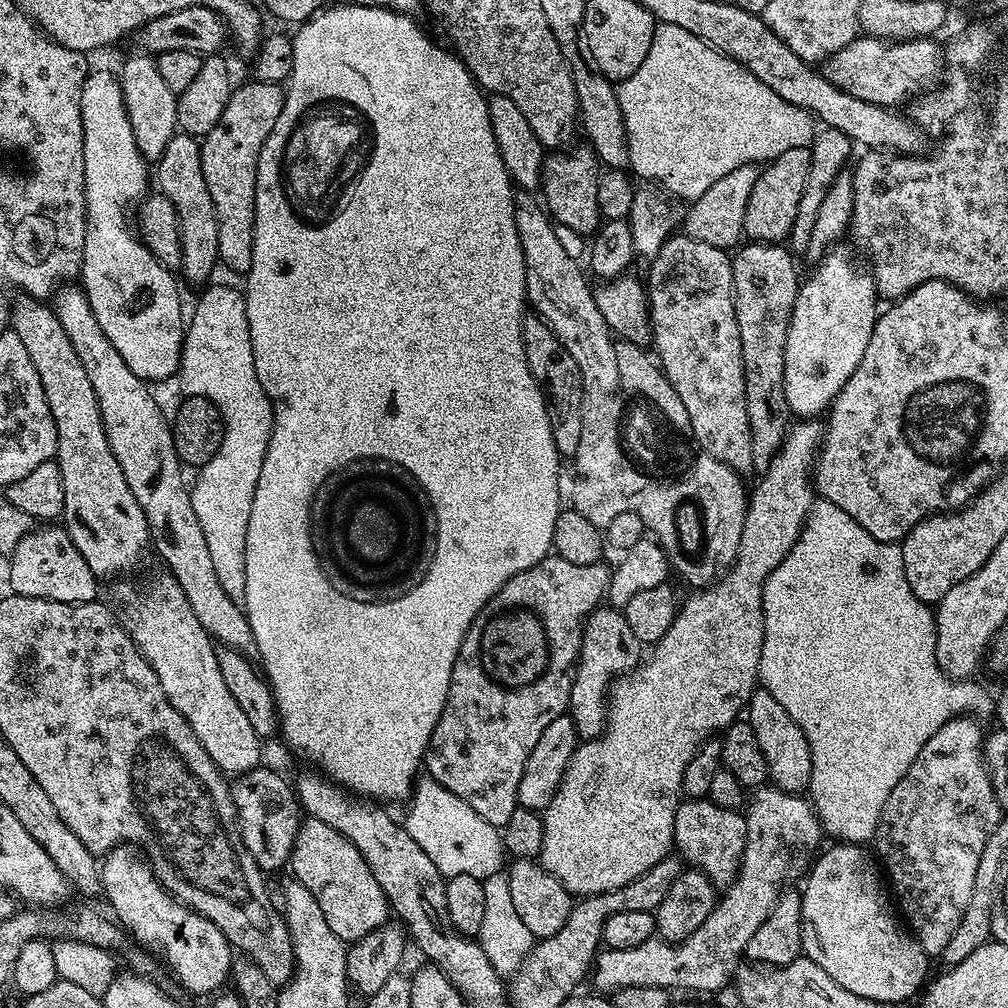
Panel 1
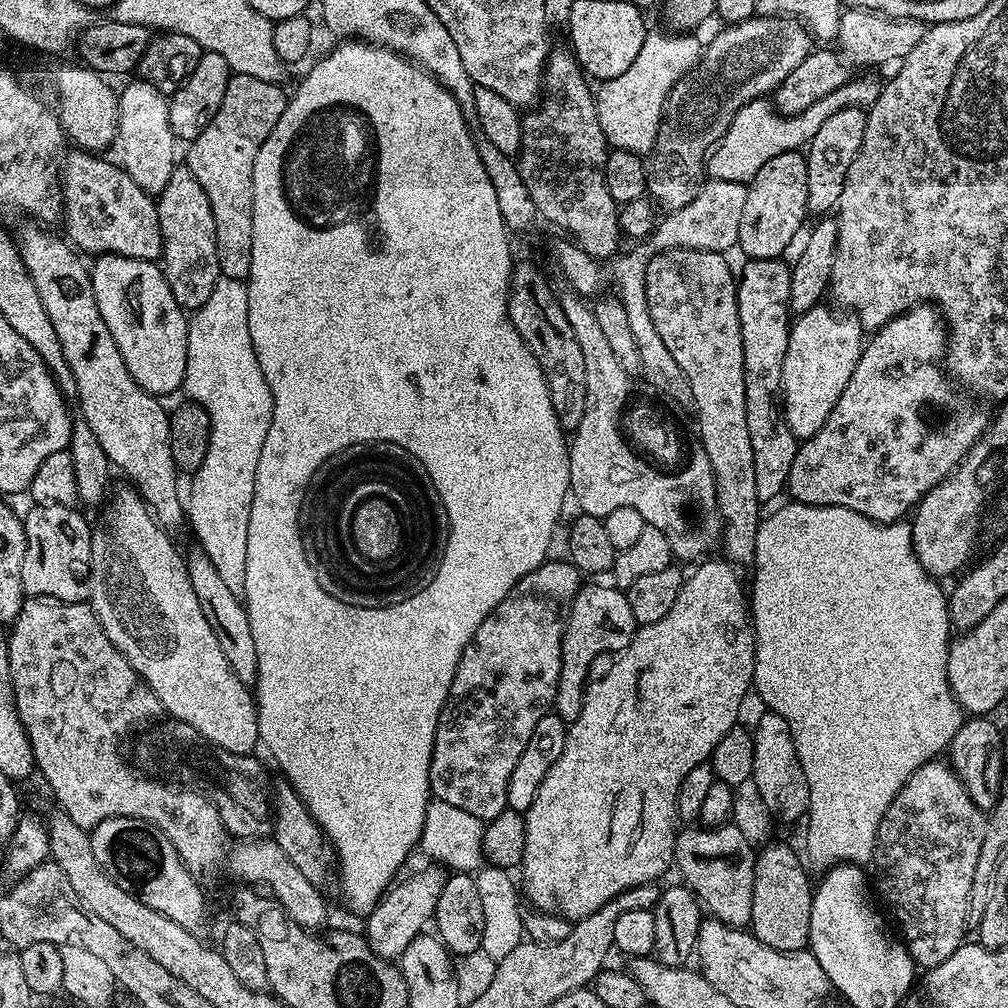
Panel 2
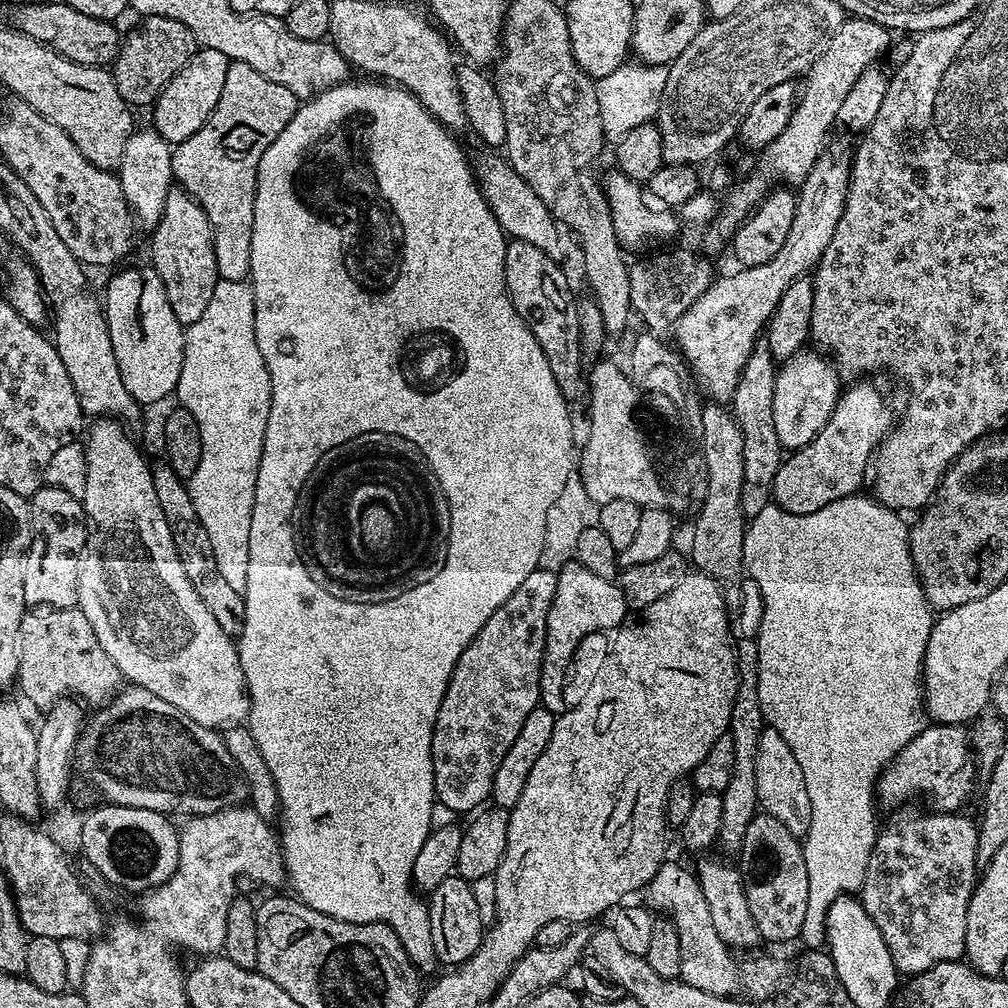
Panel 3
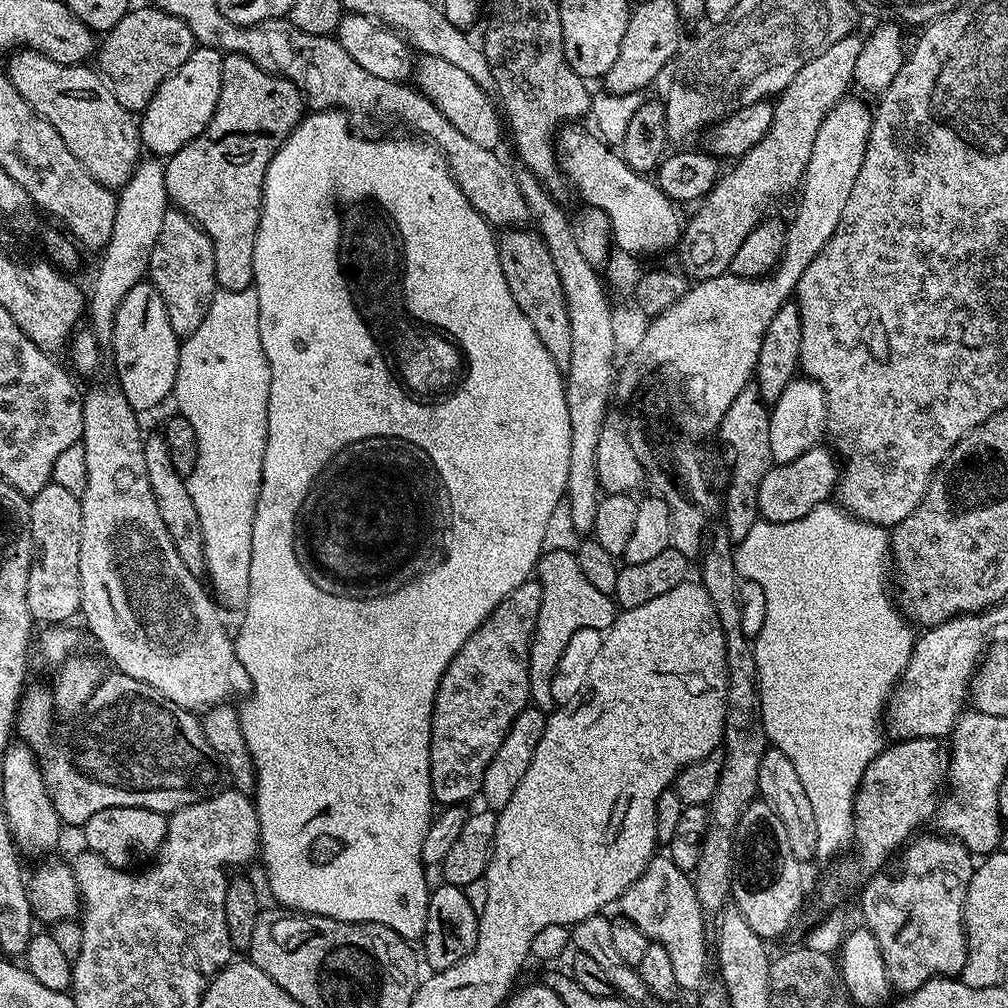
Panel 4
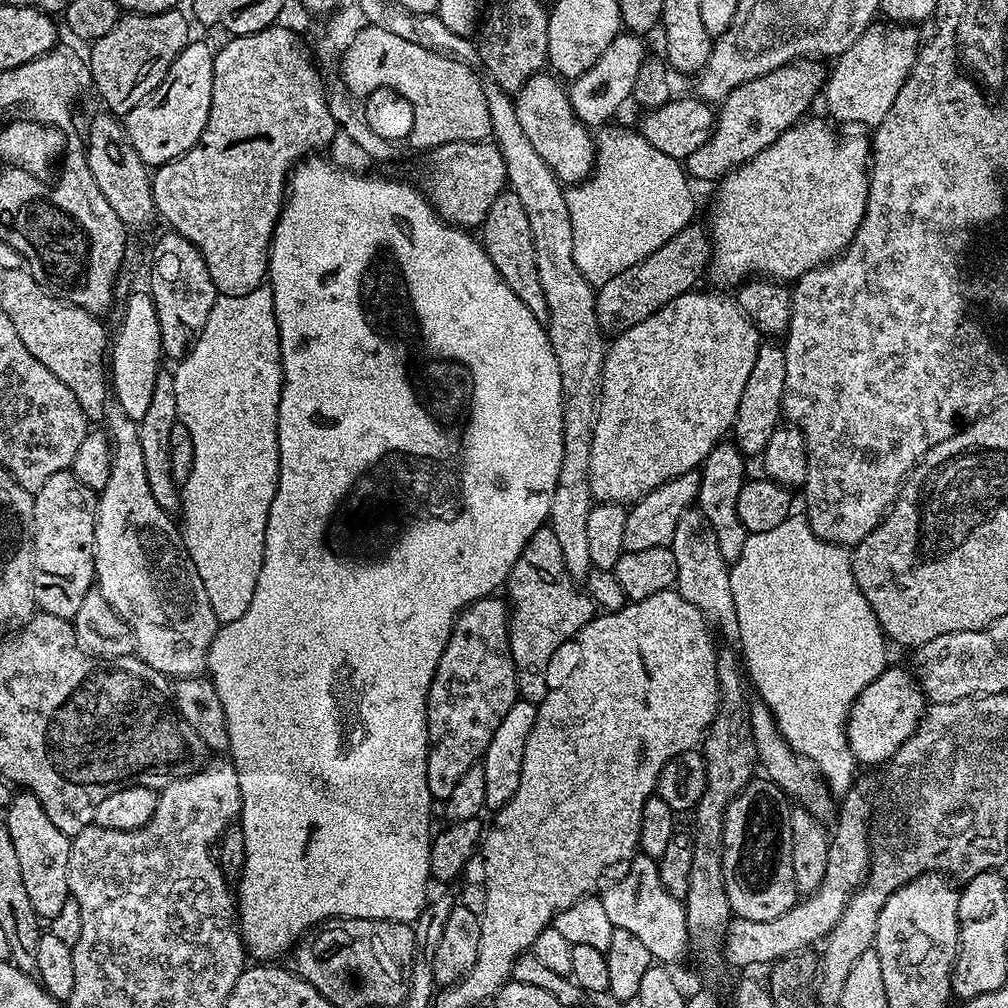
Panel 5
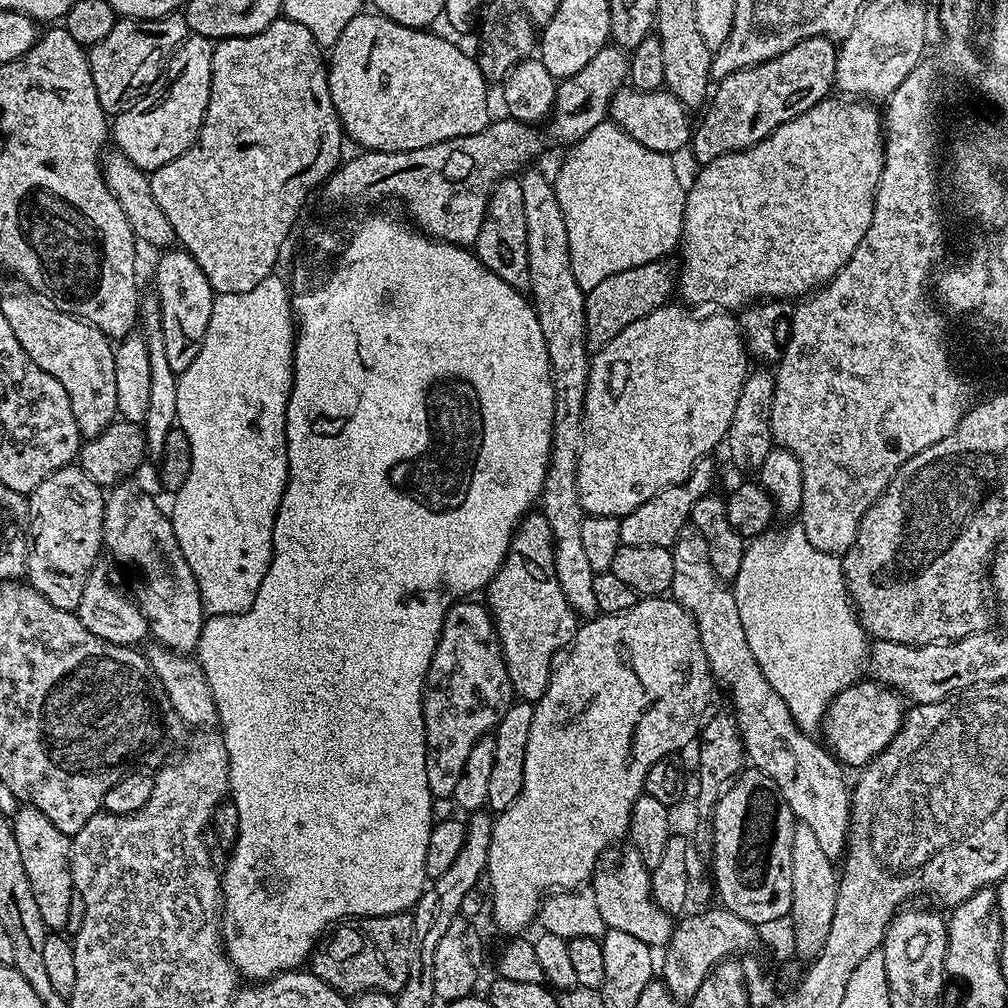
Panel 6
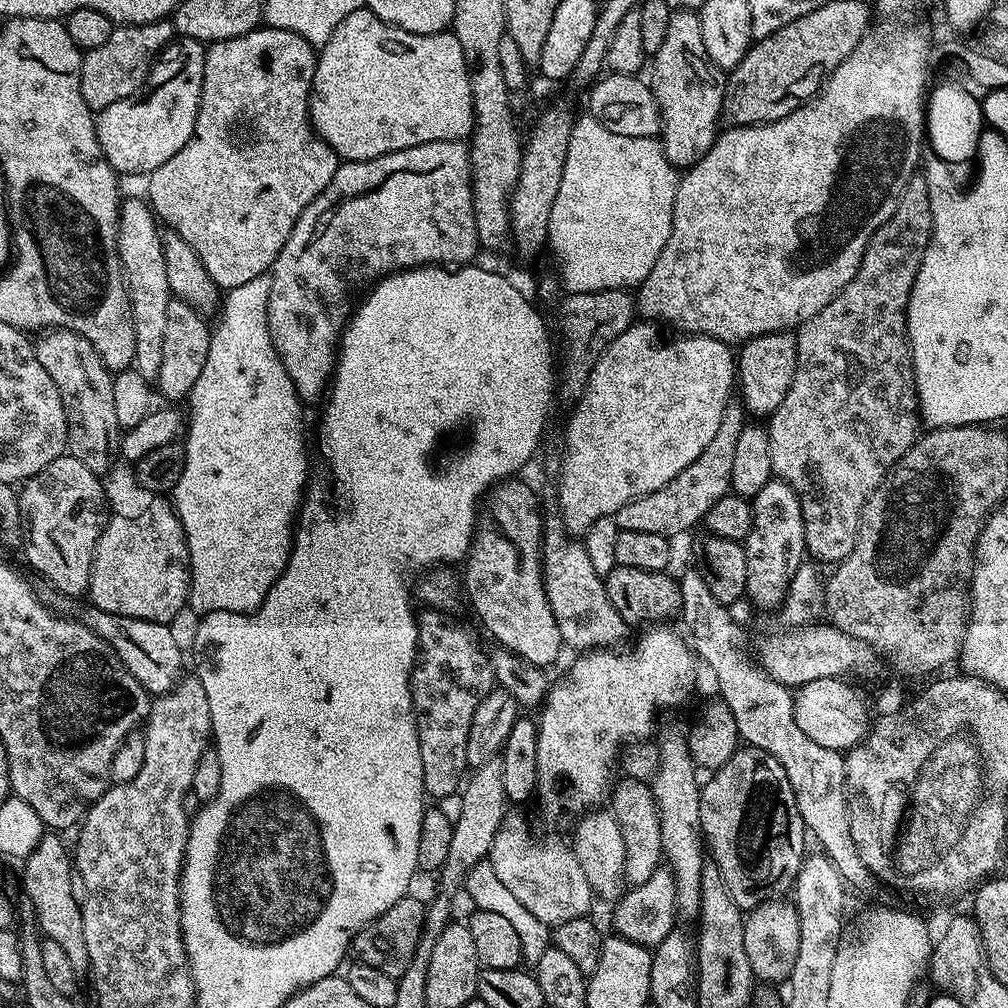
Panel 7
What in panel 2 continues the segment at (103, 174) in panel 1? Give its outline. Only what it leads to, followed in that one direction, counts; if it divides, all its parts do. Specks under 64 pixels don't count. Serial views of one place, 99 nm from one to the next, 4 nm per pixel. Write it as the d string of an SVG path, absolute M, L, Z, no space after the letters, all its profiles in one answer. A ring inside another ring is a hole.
M97 256L91 265L90 275L98 310L102 310L102 318L106 321L110 334L114 334L114 342L118 342L118 354L122 354L122 362L126 362L126 370L130 370L134 382L138 382L142 390L157 398L165 398L175 388L177 391L183 385L186 374L189 317L185 309L174 302L174 294L170 294L170 286L161 265L125 256Z

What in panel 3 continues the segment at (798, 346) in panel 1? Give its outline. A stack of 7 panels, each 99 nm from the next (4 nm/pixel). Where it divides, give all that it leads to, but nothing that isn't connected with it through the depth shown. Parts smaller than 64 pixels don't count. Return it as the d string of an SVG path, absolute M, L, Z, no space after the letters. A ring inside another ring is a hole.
M808 351L797 352L792 359L783 363L776 374L774 430L778 433L778 442L784 450L806 446L820 433L822 426L826 426L831 418L842 391L842 377L831 359L825 358L819 351Z

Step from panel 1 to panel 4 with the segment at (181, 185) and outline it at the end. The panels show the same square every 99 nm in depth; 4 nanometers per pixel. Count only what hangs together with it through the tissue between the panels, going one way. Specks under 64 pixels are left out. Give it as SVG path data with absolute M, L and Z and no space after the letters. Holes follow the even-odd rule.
M170 210L162 218L162 234L154 242L148 263L150 282L162 294L170 326L178 338L194 334L210 310L210 302L218 290L214 246L207 234L184 212Z

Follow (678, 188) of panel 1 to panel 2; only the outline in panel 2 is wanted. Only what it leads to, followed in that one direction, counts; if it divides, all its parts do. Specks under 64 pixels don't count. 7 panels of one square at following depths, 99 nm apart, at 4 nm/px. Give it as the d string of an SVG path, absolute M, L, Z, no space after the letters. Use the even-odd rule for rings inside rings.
M650 30L632 65L618 74L618 78L603 81L595 89L598 122L612 148L651 153L656 147L656 135L660 120L664 117L664 104L668 101L672 87L700 63L702 44L695 40L695 35L663 31ZM862 76L858 80L852 78L840 89L826 94L820 101L814 102L809 109L793 116L781 116L767 99L753 100L751 104L742 106L738 114L730 122L722 143L709 155L706 161L706 172L711 179L724 179L726 182L745 183L770 162L777 154L795 152L809 145L822 127L822 122L848 107L863 110L871 108L878 98L882 80L876 76Z

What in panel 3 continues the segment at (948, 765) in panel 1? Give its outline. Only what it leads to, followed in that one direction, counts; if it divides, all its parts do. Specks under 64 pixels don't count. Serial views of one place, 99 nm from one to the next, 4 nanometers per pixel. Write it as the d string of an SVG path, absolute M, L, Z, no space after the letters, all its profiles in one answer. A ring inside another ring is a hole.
M935 810L925 811L925 816L908 816L903 820L902 817L896 816L892 824L888 824L879 829L876 834L876 844L872 848L872 857L866 870L866 882L860 887L858 899L863 904L866 914L874 918L874 926L882 930L882 938L890 950L890 958L894 958L894 966L897 973L911 978L920 972L930 970L939 964L950 964L959 961L964 956L964 943L966 942L966 910L970 906L972 891L976 889L978 879L978 869L976 866L976 851L978 850L978 824L975 819L967 820L964 814L955 812L938 812Z

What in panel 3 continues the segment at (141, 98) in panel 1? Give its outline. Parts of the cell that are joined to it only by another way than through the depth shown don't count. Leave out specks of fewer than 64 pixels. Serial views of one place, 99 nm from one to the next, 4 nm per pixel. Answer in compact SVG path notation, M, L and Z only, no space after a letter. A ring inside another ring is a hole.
M145 126L144 129L132 133L125 144L125 153L118 167L122 194L128 207L132 209L135 223L145 230L156 227L162 218L162 206L166 206L166 198L174 187L172 179L172 148L167 140L162 139L155 130Z

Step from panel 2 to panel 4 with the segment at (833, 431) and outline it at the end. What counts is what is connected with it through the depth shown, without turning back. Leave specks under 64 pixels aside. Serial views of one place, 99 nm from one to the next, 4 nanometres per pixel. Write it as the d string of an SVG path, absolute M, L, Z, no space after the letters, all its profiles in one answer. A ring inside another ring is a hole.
M825 447L811 448L794 462L773 464L768 469L756 494L756 510L760 520L768 520L772 524L798 522L798 518L806 518L810 510L814 510L829 499L838 479L838 468L829 451L823 448Z

